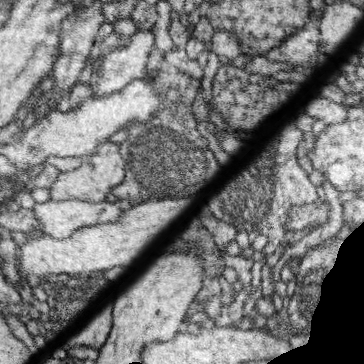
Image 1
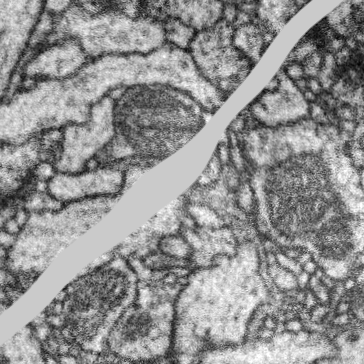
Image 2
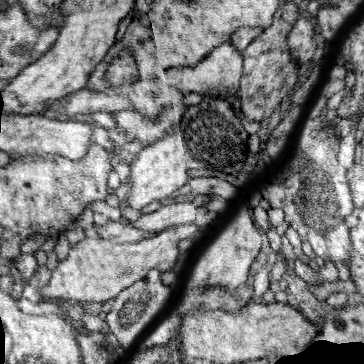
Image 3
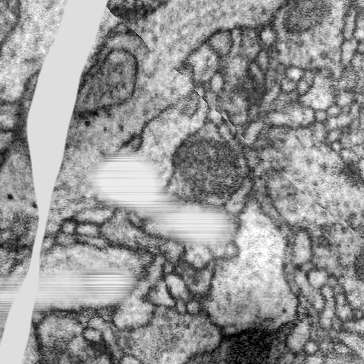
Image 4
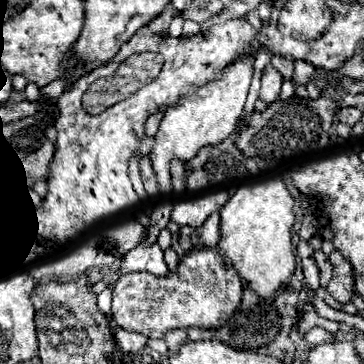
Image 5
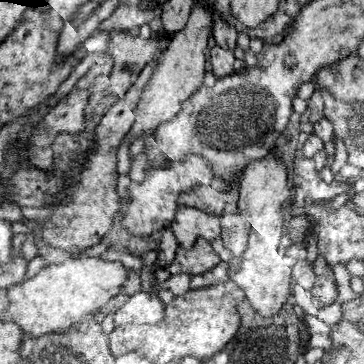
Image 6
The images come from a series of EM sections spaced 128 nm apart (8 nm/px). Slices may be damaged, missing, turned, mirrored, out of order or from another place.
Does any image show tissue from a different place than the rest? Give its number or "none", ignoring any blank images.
none

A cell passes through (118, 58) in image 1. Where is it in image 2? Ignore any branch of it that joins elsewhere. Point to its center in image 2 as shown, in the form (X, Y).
(63, 59)

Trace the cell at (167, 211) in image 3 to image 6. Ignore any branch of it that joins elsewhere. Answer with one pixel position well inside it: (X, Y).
(188, 225)

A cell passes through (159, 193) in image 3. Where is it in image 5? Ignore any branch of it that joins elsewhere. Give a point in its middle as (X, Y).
(205, 119)

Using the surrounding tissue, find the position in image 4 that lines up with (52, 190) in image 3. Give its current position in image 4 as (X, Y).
(24, 211)

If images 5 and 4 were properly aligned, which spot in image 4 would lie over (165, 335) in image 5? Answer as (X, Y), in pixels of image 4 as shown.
(176, 360)

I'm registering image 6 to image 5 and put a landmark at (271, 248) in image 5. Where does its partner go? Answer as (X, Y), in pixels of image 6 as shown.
(272, 292)

